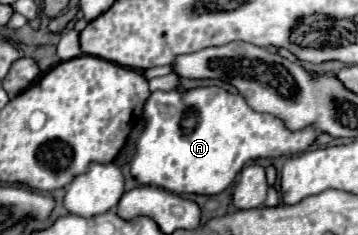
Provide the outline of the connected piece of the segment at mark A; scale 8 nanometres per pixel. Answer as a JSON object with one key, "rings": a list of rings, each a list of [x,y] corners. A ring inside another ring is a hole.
{"rings":[[[210,86],[210,88],[194,88],[194,90],[186,90],[184,94],[180,92],[152,92],[150,98],[146,100],[144,104],[144,118],[146,118],[146,128],[138,140],[138,148],[136,148],[136,156],[132,160],[132,176],[138,184],[144,184],[144,186],[158,186],[158,188],[164,188],[168,192],[174,192],[174,194],[206,194],[206,196],[212,196],[212,194],[220,194],[224,192],[236,178],[236,174],[244,168],[244,164],[252,162],[252,160],[258,160],[258,158],[276,158],[276,156],[292,156],[292,154],[300,154],[304,150],[308,150],[316,138],[320,136],[318,130],[314,128],[302,128],[298,132],[292,132],[286,128],[284,120],[278,120],[276,116],[270,116],[270,114],[262,114],[262,112],[254,112],[246,100],[240,96],[240,94],[230,94],[222,88],[216,88],[216,86]]]}

